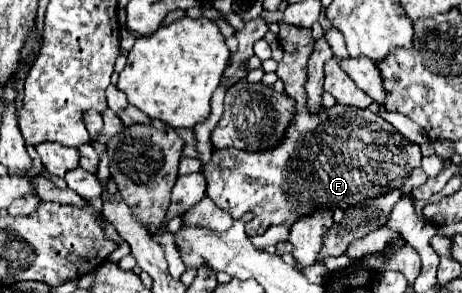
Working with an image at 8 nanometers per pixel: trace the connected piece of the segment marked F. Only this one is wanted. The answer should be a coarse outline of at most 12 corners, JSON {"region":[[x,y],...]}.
{"region":[[281,22],[297,114],[267,152],[215,150],[207,196],[247,236],[363,184],[401,188],[421,150],[371,110],[309,114],[309,28]]}

